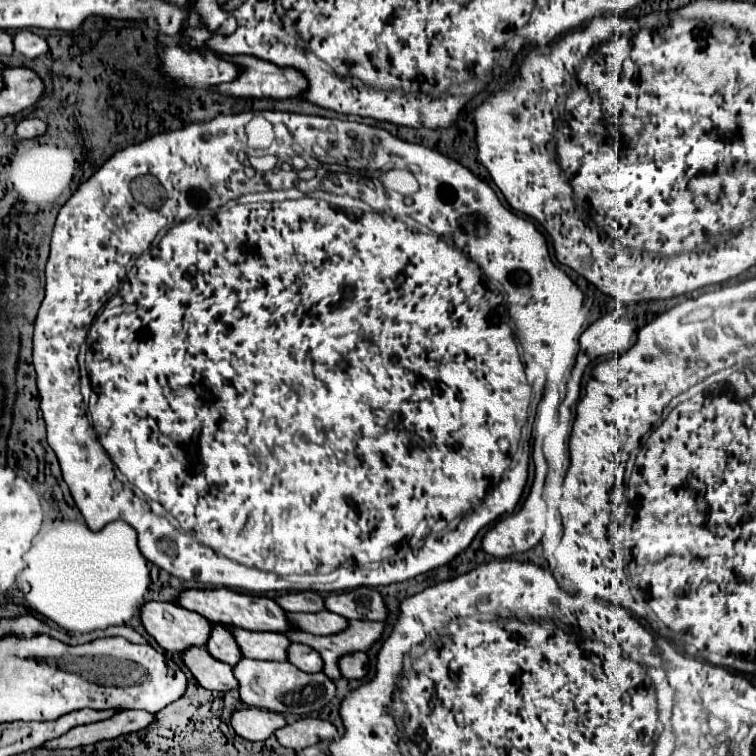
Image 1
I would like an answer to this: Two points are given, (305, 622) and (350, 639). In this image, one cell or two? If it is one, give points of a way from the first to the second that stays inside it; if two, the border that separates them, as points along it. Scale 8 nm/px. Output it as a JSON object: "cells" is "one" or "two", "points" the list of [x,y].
{"cells":"two","points":[[296,629],[301,629],[302,631],[310,632],[311,634],[330,636],[334,633],[338,634],[339,632],[344,632],[349,627],[350,621]]}

